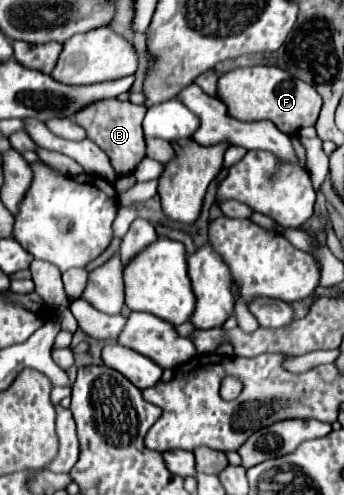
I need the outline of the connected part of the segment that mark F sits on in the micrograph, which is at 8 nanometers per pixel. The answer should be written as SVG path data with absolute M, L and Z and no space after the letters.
M246 67L246 69L234 69L224 73L218 79L218 93L220 99L228 105L230 115L240 121L262 121L270 119L278 129L292 135L298 133L300 127L314 125L322 107L322 97L312 85L306 85L304 81L292 77L290 73L278 69L278 67Z

